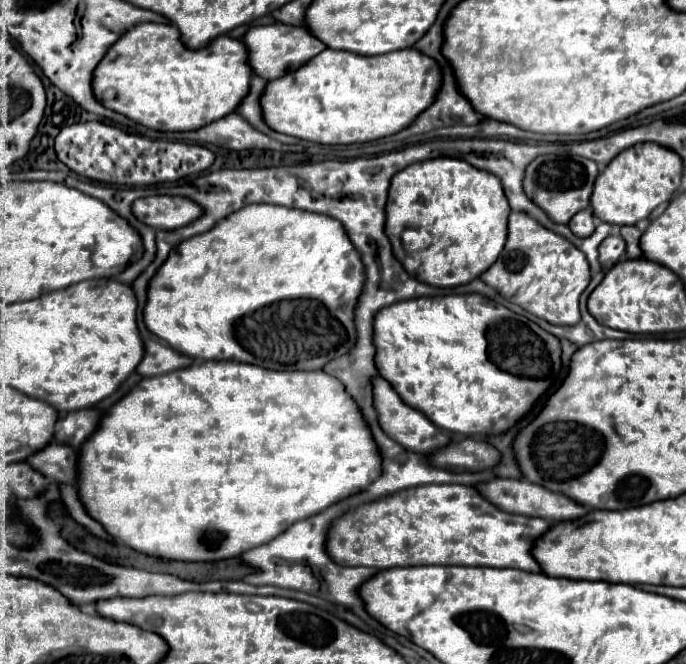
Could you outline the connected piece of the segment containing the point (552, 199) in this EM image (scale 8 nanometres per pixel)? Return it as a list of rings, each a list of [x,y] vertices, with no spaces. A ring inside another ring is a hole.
[[[537,156],[525,170],[525,192],[529,198],[535,200],[537,206],[541,206],[547,216],[553,222],[567,224],[579,210],[589,206],[589,198],[593,192],[593,182],[597,178],[599,170],[597,164],[583,156]]]

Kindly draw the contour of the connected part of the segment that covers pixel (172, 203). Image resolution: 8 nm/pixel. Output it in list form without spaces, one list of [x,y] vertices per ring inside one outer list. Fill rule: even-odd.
[[[147,196],[133,202],[133,214],[157,230],[177,230],[195,222],[203,208],[185,196]]]

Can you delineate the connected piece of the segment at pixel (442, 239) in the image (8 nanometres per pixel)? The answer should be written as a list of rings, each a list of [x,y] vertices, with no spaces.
[[[433,158],[407,166],[391,180],[387,200],[385,234],[403,268],[429,286],[455,288],[479,278],[501,254],[507,240],[507,216],[511,208],[503,186],[491,172],[479,170],[459,158]]]

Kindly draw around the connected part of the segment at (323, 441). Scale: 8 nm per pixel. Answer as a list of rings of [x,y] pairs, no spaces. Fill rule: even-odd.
[[[203,362],[197,366],[181,368],[177,372],[169,372],[165,376],[143,378],[125,398],[109,408],[109,416],[105,416],[105,424],[101,424],[101,432],[81,448],[81,484],[79,496],[85,504],[91,518],[103,524],[103,528],[111,536],[119,536],[133,550],[169,558],[169,560],[221,560],[239,556],[251,548],[267,544],[277,534],[285,532],[291,524],[315,516],[329,508],[335,502],[349,498],[371,486],[375,478],[381,476],[381,452],[365,424],[363,412],[353,404],[353,396],[345,392],[345,386],[335,376],[327,372],[277,372],[265,370],[259,366],[249,366],[243,362]]]

